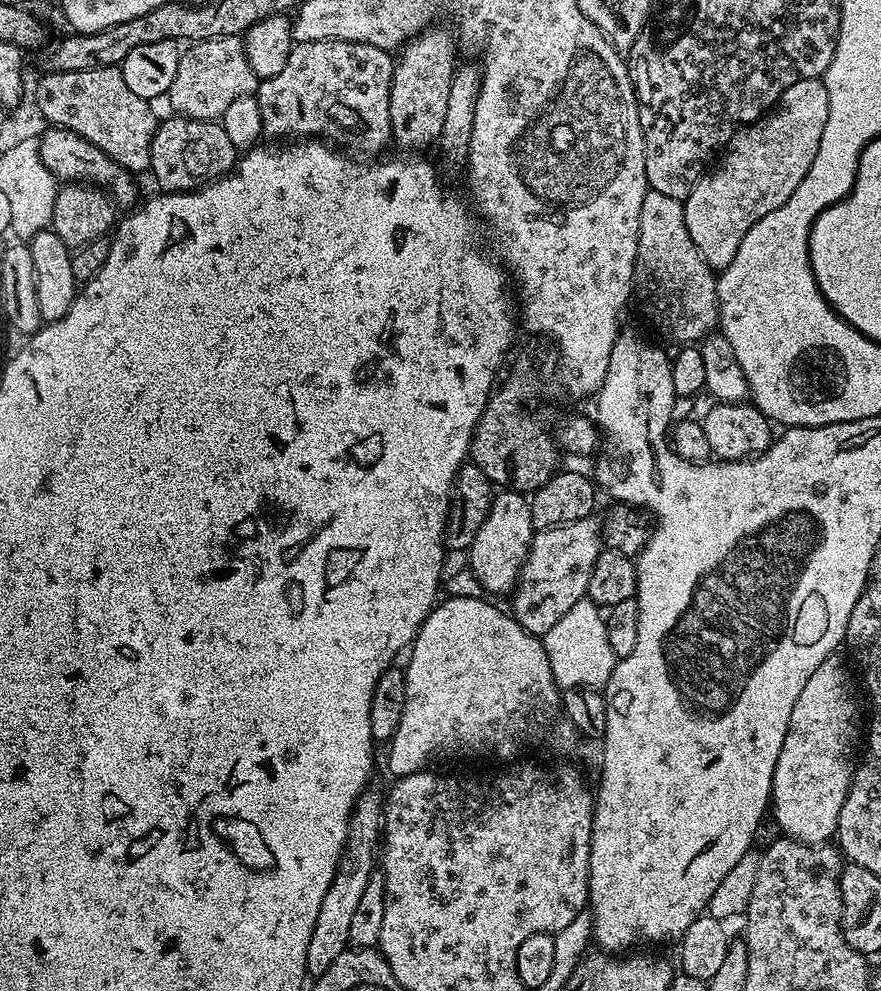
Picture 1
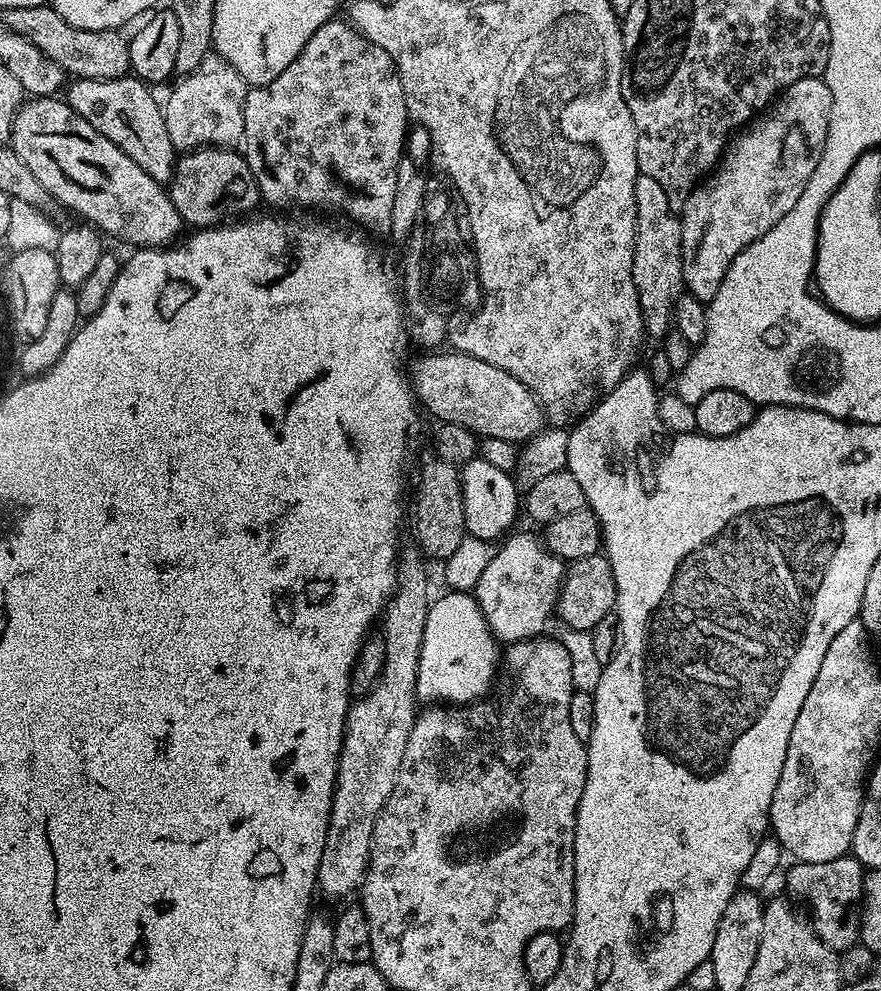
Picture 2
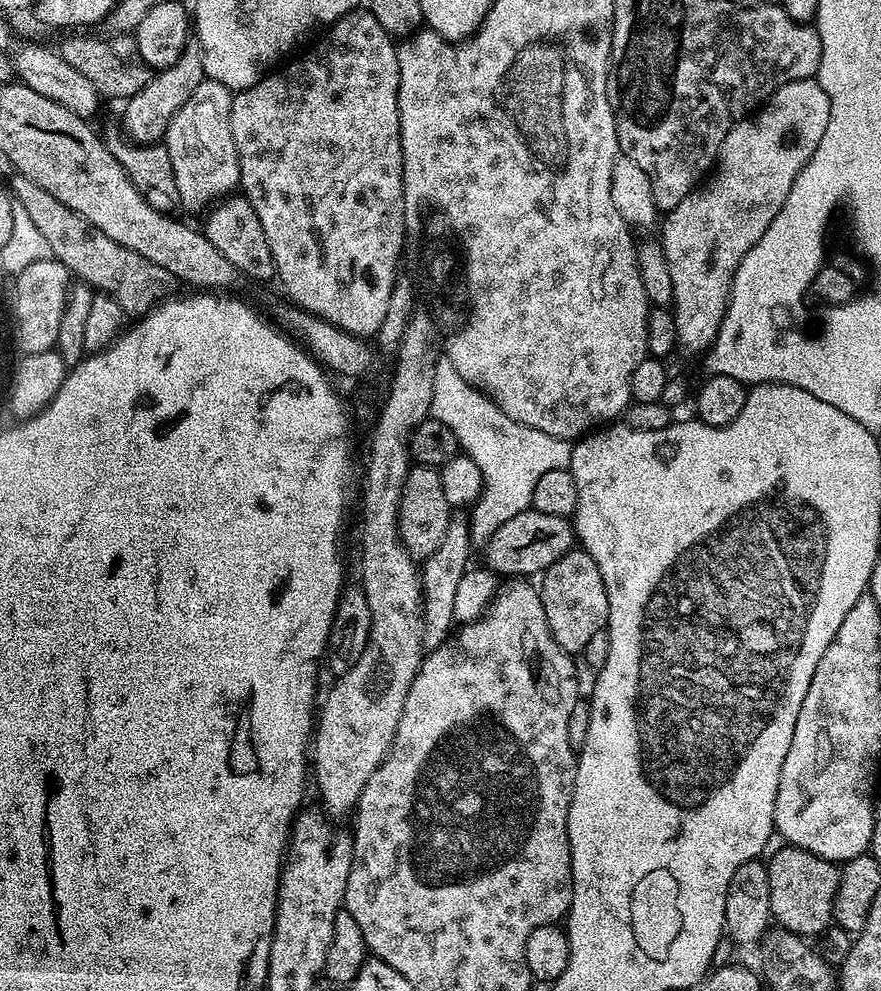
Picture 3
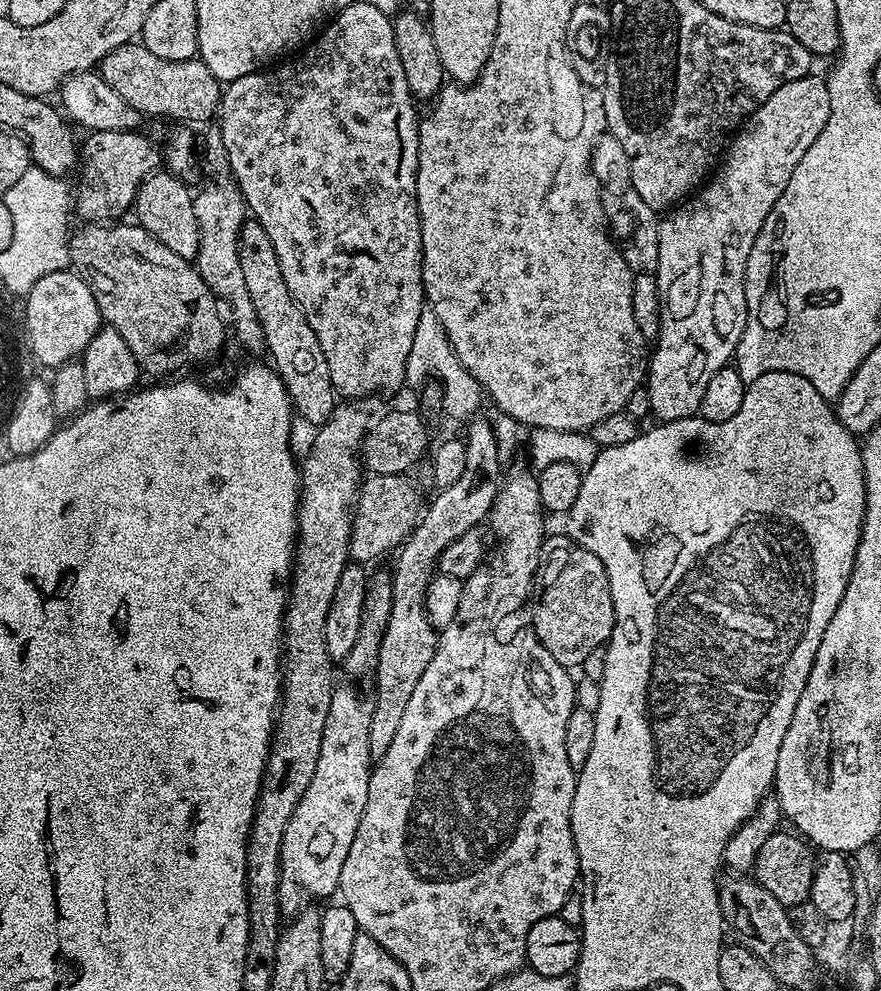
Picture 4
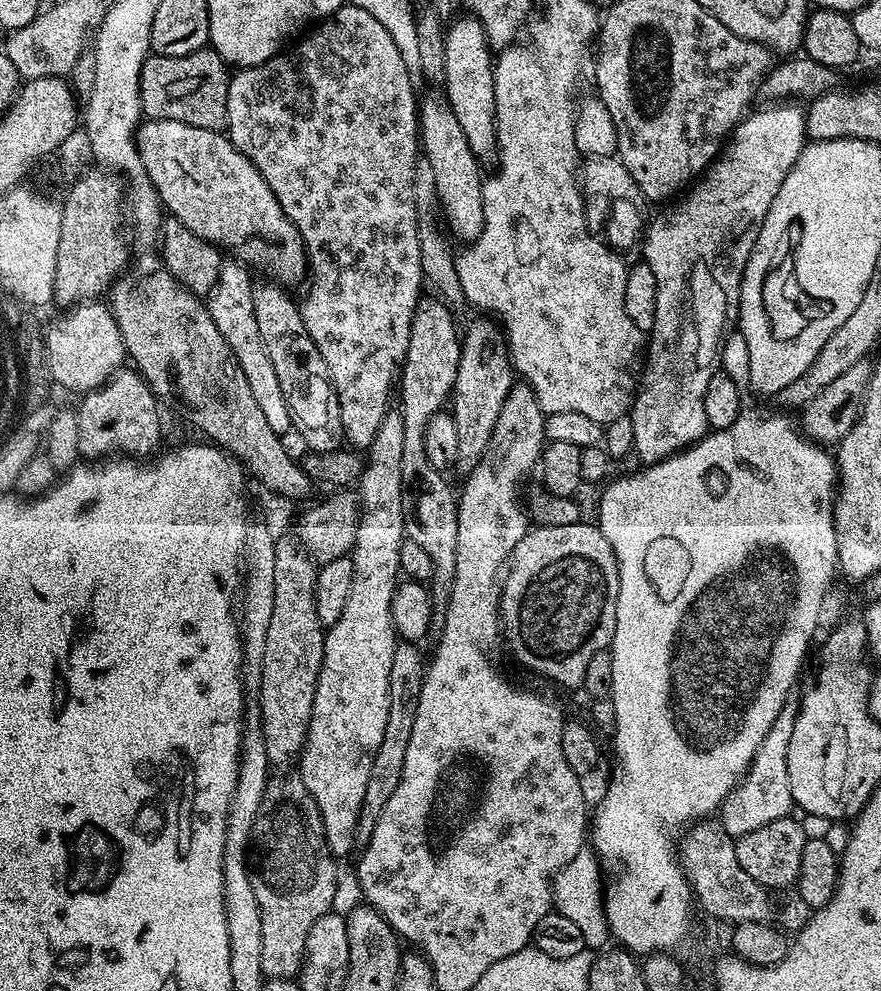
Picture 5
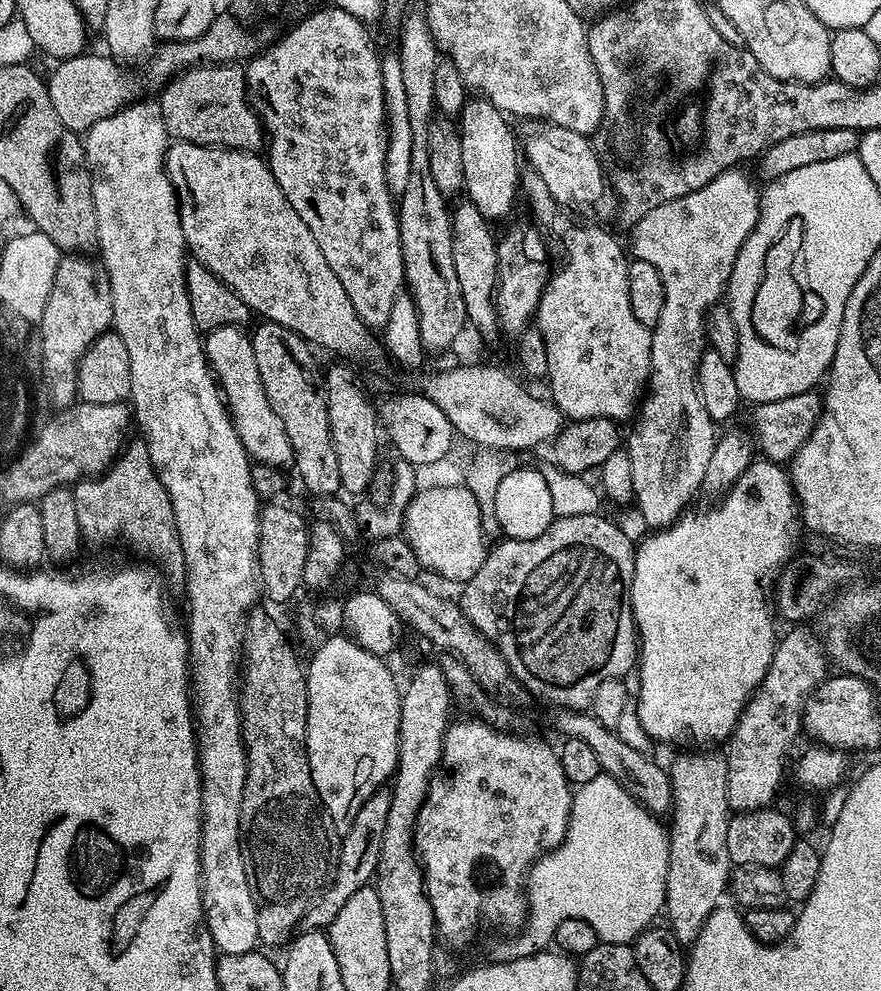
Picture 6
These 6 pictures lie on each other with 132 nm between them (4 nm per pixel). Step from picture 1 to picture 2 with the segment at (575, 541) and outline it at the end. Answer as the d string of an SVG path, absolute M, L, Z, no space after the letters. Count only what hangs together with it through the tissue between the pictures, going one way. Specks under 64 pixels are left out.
M513 531L495 549L495 556L482 571L474 589L479 609L493 636L506 644L539 637L548 618L555 613L565 571L565 561L544 547L544 541L537 533L535 536L532 532Z

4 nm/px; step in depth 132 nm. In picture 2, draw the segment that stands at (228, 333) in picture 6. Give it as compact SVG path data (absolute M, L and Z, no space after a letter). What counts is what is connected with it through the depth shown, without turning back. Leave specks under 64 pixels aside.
M210 54L202 58L202 62L189 76L180 76L173 86L168 101L162 107L166 118L166 130L170 134L170 142L177 153L191 152L193 148L229 148L239 145L244 139L244 99L249 85L244 83L242 74L234 70L221 56Z

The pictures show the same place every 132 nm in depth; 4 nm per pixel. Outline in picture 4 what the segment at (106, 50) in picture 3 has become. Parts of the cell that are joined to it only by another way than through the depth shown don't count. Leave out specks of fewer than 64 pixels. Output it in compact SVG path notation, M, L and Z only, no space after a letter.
M133 42L118 46L98 65L101 78L120 97L125 100L132 109L140 113L141 117L165 116L168 120L180 120L185 125L200 124L203 120L208 120L217 115L220 111L220 98L222 95L221 81L210 74L210 70L199 58L191 60L163 60L158 58L158 54L150 54L148 47L143 42Z

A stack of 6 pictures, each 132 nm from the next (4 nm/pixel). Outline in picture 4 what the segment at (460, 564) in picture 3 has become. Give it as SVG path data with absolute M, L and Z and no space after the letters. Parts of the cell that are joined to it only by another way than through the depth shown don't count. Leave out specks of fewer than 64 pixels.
M479 418L473 419L471 423L467 425L468 433L462 436L464 441L464 450L466 454L466 466L462 469L462 475L458 477L458 482L454 482L454 486L446 486L445 488L439 489L435 494L436 497L432 500L432 505L423 509L420 517L420 523L416 525L416 529L412 531L411 536L404 541L402 547L395 553L394 559L396 559L396 565L390 568L390 575L392 578L392 605L390 606L390 618L386 622L386 630L384 631L384 637L380 643L380 648L376 652L376 659L374 661L374 669L376 668L376 701L371 701L370 711L372 717L370 718L370 734L368 735L368 749L370 754L374 758L382 757L386 754L386 750L390 750L390 742L394 742L394 734L398 730L399 724L402 722L402 713L406 710L406 705L410 703L410 694L414 694L414 686L418 686L418 678L422 678L423 672L426 670L426 666L430 666L430 658L434 658L434 650L436 649L436 642L438 639L437 629L432 627L432 623L428 620L428 614L424 610L424 595L428 592L428 583L432 580L434 573L436 572L436 563L438 558L442 554L442 550L446 550L446 546L450 546L450 542L458 542L458 538L462 538L462 534L466 534L466 530L471 528L480 528L481 525L487 521L488 514L492 510L492 503L496 500L496 494L500 490L502 483L502 471L500 472L500 453L496 441L496 433L493 425L489 425L484 420L478 420Z

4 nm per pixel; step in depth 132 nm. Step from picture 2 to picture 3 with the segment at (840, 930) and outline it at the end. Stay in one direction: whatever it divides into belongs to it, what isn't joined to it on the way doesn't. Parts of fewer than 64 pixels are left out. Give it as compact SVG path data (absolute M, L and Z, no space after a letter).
M786 846L778 854L767 857L770 874L770 910L772 920L783 931L796 936L813 938L827 933L833 923L832 911L834 898L838 894L840 868L835 863L821 856L810 854L801 848Z

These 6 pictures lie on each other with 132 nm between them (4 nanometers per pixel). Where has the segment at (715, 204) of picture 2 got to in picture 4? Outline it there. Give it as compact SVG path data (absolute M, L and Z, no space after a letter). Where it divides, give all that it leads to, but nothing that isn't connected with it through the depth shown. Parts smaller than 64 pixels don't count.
M809 74L794 82L786 82L786 86L774 90L774 94L770 94L770 98L766 98L763 106L753 112L744 121L739 131L735 133L734 139L727 145L726 155L723 157L723 160L725 159L724 165L722 165L722 160L719 167L715 169L714 175L699 191L675 205L674 210L669 211L660 220L658 266L654 273L658 286L658 298L660 299L660 333L656 335L654 341L656 349L653 352L651 349L650 359L646 364L646 391L649 398L649 410L653 417L657 416L655 418L657 421L681 420L687 416L697 415L700 411L702 394L706 391L706 382L710 382L710 378L714 378L714 374L718 374L718 370L729 367L730 361L736 355L736 347L742 338L748 317L744 279L746 278L748 255L750 250L754 250L754 238L758 238L758 230L762 230L762 222L766 222L766 214L770 214L770 210L774 210L774 202L778 202L778 198L782 198L782 190L786 190L786 182L790 182L790 174L794 174L794 166L798 166L798 162L802 162L802 154L806 154L806 150L810 150L810 146L814 146L814 138L818 138L818 134L822 134L822 126L826 126L826 122L830 118L828 85L823 79L815 80L814 77L815 75Z

